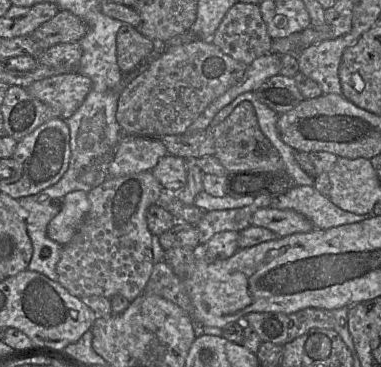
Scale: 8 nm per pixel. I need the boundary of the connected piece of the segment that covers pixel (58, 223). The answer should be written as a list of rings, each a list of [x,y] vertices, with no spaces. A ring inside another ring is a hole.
[[[69,192],[61,200],[59,213],[49,222],[47,236],[62,246],[68,244],[80,228],[89,209],[90,202],[86,192]]]

